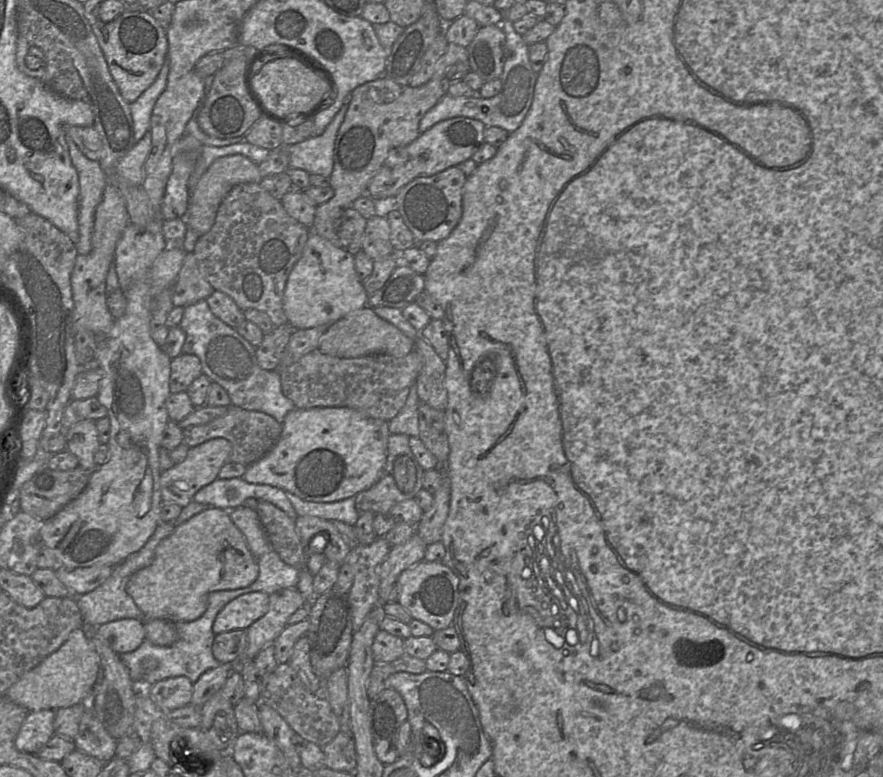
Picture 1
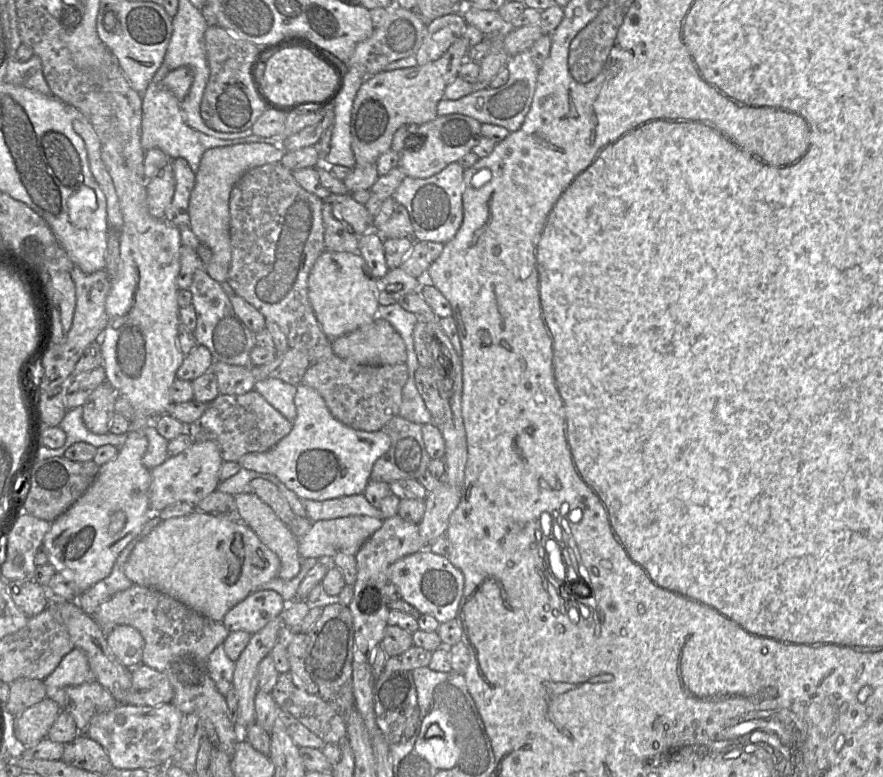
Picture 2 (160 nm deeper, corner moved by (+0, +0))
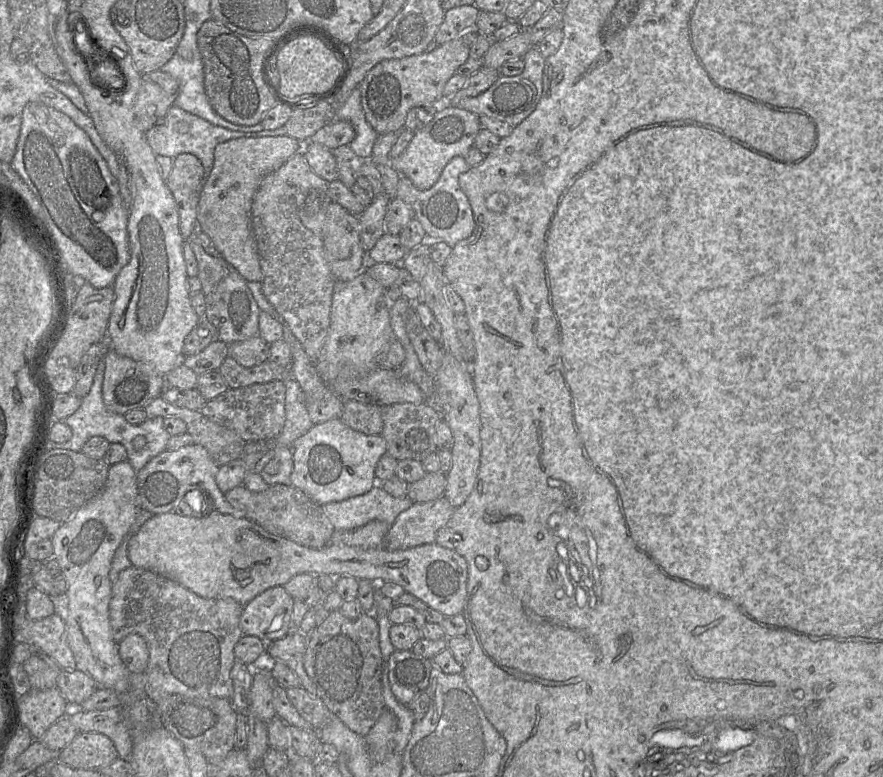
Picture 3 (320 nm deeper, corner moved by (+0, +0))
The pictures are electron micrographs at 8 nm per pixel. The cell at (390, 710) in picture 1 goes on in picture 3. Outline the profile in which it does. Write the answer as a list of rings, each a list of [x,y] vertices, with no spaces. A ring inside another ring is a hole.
[[[396,650],[385,662],[390,689],[399,703],[406,706],[416,695],[426,690],[433,666],[431,659],[415,654],[411,650]]]

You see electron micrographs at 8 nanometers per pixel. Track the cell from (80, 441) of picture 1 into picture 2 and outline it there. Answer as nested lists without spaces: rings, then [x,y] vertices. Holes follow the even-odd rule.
[[[107,381],[99,385],[88,397],[83,407],[85,426],[94,434],[109,432],[115,415],[115,402],[119,393]]]

